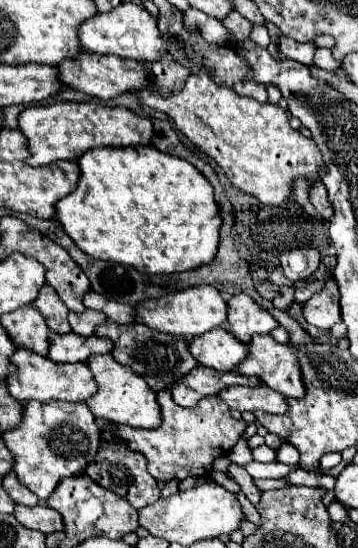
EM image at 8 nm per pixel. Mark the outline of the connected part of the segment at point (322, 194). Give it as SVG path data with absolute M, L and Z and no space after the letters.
M314 182L314 186L310 186L310 202L324 216L324 220L330 220L334 210L328 202L328 194L326 194L326 188L322 186L322 182Z

